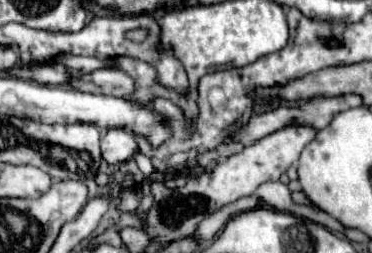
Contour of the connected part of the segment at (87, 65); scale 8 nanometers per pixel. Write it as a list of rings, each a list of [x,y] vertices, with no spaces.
[[[63,55],[63,57],[57,57],[57,63],[63,63],[67,65],[69,69],[73,71],[81,71],[79,75],[85,75],[85,73],[91,73],[91,71],[97,71],[97,69],[103,69],[103,67],[111,67],[115,63],[115,59],[97,59],[97,57],[73,57],[73,55]]]

